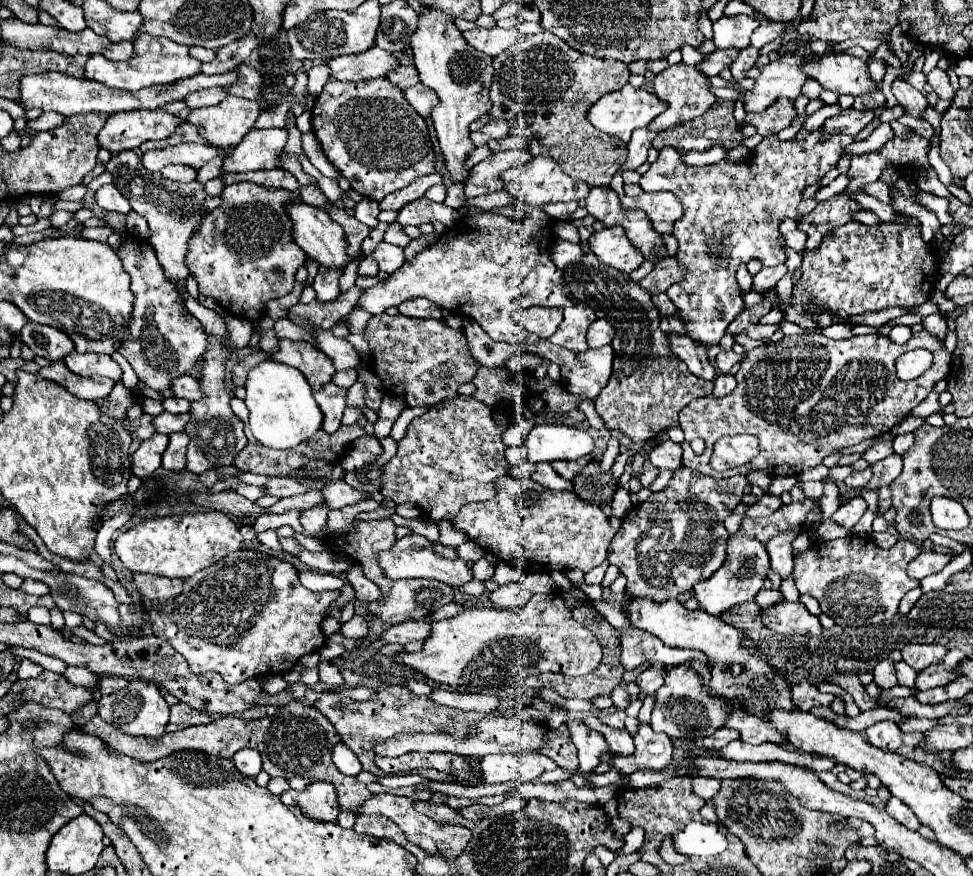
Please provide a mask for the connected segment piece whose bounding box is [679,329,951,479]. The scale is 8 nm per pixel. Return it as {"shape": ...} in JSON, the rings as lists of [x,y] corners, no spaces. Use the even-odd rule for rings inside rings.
{"shape":[[[925,329],[913,333],[905,345],[895,345],[883,335],[865,335],[847,341],[833,341],[823,333],[783,337],[743,357],[733,393],[721,399],[713,395],[699,397],[679,413],[679,423],[685,431],[683,465],[715,479],[751,469],[765,471],[771,477],[799,475],[799,471],[819,465],[823,457],[837,453],[841,447],[889,433],[931,393],[935,381],[945,379],[949,371],[951,355],[945,351],[945,345]],[[913,349],[931,351],[933,363],[921,377],[905,383],[895,373],[895,359]],[[705,401],[707,411],[717,421],[705,421]],[[743,433],[759,439],[759,455],[735,473],[713,471],[709,467],[713,443],[723,435]],[[697,437],[705,441],[705,451],[699,457],[689,445]]]}

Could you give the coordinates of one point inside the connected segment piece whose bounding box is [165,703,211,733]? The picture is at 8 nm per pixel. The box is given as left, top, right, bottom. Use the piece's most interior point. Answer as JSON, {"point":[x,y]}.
{"point":[182,715]}

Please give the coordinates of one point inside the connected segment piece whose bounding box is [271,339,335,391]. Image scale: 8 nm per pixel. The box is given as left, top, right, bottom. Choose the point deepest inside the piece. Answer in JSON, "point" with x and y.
{"point":[318,369]}

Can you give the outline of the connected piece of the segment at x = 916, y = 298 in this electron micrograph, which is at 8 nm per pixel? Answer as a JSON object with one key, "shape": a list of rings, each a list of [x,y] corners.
{"shape":[[[851,221],[835,229],[835,233],[827,233],[819,249],[803,251],[801,279],[793,285],[787,305],[781,303],[777,291],[769,291],[759,305],[744,308],[727,329],[735,335],[757,323],[759,319],[755,316],[763,317],[773,307],[783,313],[785,321],[791,321],[801,329],[825,329],[835,323],[849,323],[855,315],[875,313],[889,307],[915,309],[933,293],[937,275],[937,255],[933,253],[933,247],[923,241],[921,227],[907,221],[879,221],[873,227]]]}

